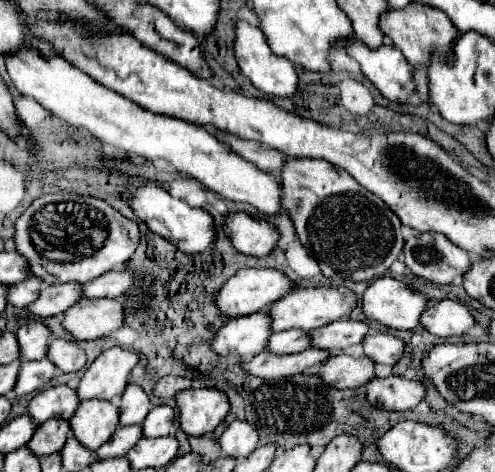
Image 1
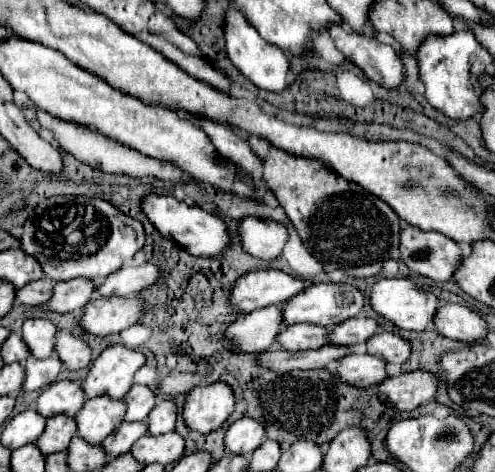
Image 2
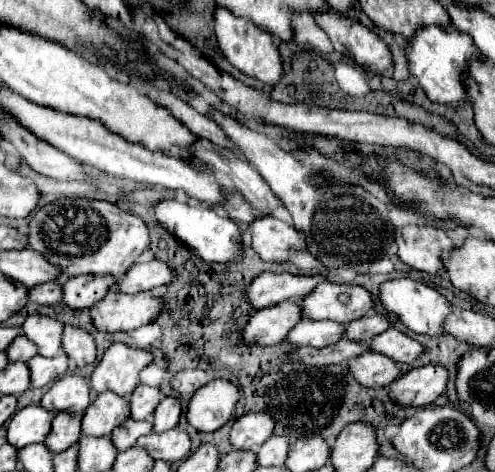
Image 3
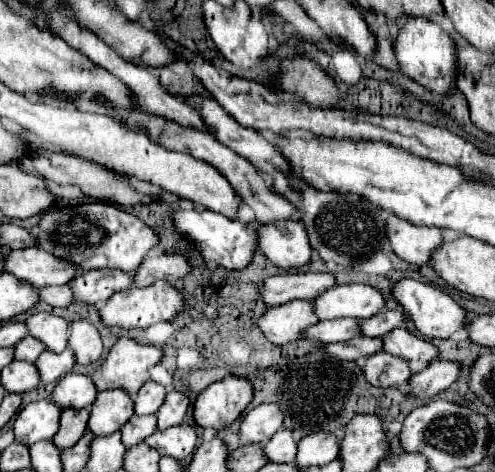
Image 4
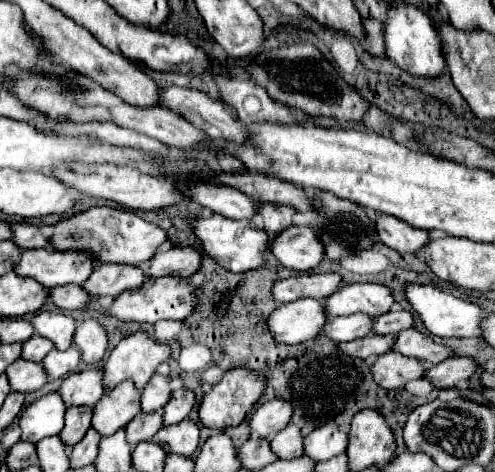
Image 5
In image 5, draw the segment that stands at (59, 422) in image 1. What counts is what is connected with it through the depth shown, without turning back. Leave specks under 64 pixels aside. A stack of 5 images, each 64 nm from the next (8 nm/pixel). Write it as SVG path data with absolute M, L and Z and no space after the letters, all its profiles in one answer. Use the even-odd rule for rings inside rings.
M70 406L66 412L66 426L60 432L60 438L68 444L74 446L76 442L80 442L88 428L92 426L92 406Z

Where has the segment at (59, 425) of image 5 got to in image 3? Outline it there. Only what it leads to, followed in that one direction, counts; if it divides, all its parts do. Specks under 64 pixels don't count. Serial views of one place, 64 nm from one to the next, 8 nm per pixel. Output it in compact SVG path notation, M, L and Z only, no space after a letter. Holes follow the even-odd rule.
M26 406L14 414L8 426L8 442L16 448L24 448L34 442L44 442L52 430L54 414L44 406Z

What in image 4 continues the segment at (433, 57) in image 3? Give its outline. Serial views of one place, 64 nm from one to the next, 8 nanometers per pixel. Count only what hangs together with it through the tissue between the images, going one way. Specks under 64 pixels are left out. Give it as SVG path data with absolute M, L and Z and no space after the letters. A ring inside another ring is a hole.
M404 14L394 22L394 28L396 28L396 38L392 42L392 50L398 58L402 74L430 88L434 94L448 94L454 86L454 76L456 76L454 40L438 24L422 16Z

